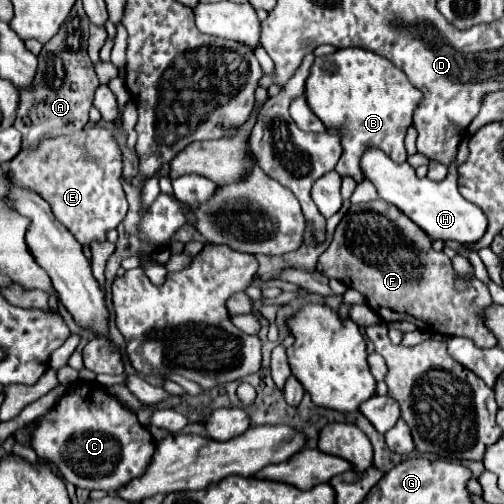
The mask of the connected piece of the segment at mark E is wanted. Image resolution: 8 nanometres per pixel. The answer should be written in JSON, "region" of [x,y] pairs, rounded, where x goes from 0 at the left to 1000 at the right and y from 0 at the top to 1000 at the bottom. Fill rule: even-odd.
{"region":[[[171,250],[159,262],[143,262],[143,270],[87,270],[79,286],[63,298],[40,298],[24,321],[16,321],[20,357],[36,373],[56,373],[79,385],[111,429],[159,484],[179,488],[183,480],[210,480],[214,456],[226,456],[250,429],[254,401],[242,377],[242,302],[230,282],[230,270],[210,250]]]}

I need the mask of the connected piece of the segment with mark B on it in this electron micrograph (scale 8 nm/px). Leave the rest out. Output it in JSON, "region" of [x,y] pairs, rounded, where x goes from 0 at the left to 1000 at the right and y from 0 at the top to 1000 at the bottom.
{"region":[[[714,95],[667,99],[655,111],[627,115],[607,159],[607,198],[619,222],[643,242],[647,254],[683,254],[683,266],[675,270],[683,302],[663,337],[675,349],[698,349],[706,361],[718,361],[706,333],[730,286],[758,294],[782,321],[806,317],[802,270],[837,194],[841,187],[802,155],[794,135],[778,131],[758,111]]]}

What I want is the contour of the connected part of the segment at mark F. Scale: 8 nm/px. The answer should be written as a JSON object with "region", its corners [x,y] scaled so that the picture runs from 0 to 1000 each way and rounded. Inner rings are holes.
{"region":[[[742,397],[742,401],[714,401],[714,405],[698,405],[694,417],[683,425],[683,433],[675,437],[667,460],[663,460],[663,472],[659,472],[659,484],[647,492],[647,500],[635,508],[631,516],[631,528],[627,536],[651,552],[667,552],[675,556],[679,563],[710,575],[722,591],[726,591],[726,603],[762,635],[762,639],[786,639],[786,635],[810,635],[810,639],[821,639],[833,655],[849,659],[849,663],[877,663],[877,667],[921,667],[921,671],[933,671],[948,690],[976,690],[976,687],[988,687],[988,675],[984,667],[976,667],[976,659],[968,659],[968,647],[960,643],[960,611],[972,611],[980,599],[972,591],[972,579],[968,571],[952,560],[952,556],[933,556],[933,571],[921,575],[921,579],[909,579],[901,571],[901,556],[905,556],[905,540],[897,532],[897,520],[893,512],[881,504],[881,500],[861,500],[857,496],[857,472],[845,464],[845,460],[833,460],[833,452],[825,452],[825,444],[817,437],[810,437],[810,429],[802,429],[786,409],[762,401],[762,397]]]}

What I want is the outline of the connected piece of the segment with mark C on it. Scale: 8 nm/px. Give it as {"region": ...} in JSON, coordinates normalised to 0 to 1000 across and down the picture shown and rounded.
{"region":[[[159,758],[87,821],[79,845],[63,857],[63,889],[79,909],[111,921],[131,956],[155,968],[226,976],[290,933],[310,881],[270,821],[218,786],[210,770]]]}

